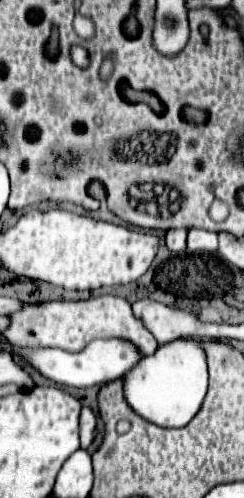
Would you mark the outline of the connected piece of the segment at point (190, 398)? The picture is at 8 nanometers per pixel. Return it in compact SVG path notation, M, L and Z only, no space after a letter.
M177 339L159 347L153 355L123 375L127 403L147 421L161 427L183 427L199 411L207 393L207 361L203 349L193 339Z

